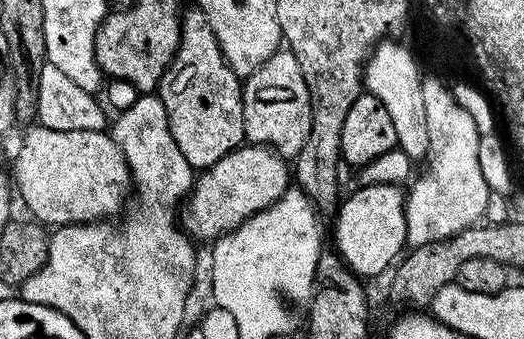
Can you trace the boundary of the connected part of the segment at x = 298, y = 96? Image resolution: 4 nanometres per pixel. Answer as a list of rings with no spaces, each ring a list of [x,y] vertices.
[[[290,50],[275,52],[242,85],[244,137],[252,144],[264,144],[279,156],[294,158],[305,146],[311,125],[311,95],[295,55]]]

